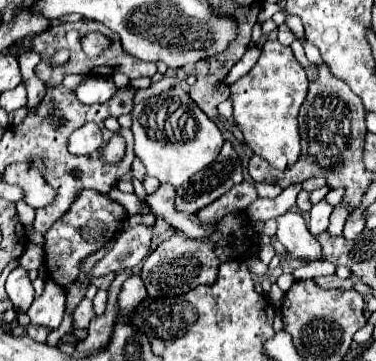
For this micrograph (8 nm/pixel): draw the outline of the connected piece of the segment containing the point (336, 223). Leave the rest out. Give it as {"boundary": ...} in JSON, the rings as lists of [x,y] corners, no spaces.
{"boundary":[[[335,207],[333,213],[331,213],[331,223],[327,227],[327,233],[331,237],[341,237],[341,231],[343,231],[343,225],[347,221],[347,215],[349,215],[349,209],[347,207]]]}

